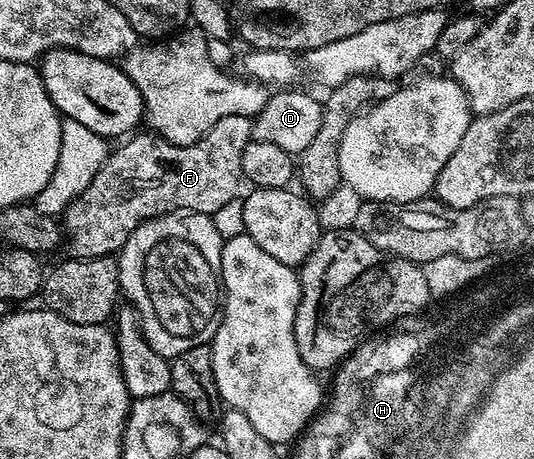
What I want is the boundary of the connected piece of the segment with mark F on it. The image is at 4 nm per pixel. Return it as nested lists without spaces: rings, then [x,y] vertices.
[[[228,116],[219,121],[207,135],[194,144],[172,144],[170,140],[156,134],[137,136],[133,134],[124,141],[117,153],[106,159],[105,165],[97,171],[91,186],[82,196],[76,196],[73,203],[63,213],[63,232],[67,237],[67,248],[74,257],[86,260],[92,256],[113,256],[131,238],[140,224],[167,216],[171,212],[218,212],[237,195],[237,187],[243,184],[241,167],[243,150],[253,139],[254,121],[248,116]]]

